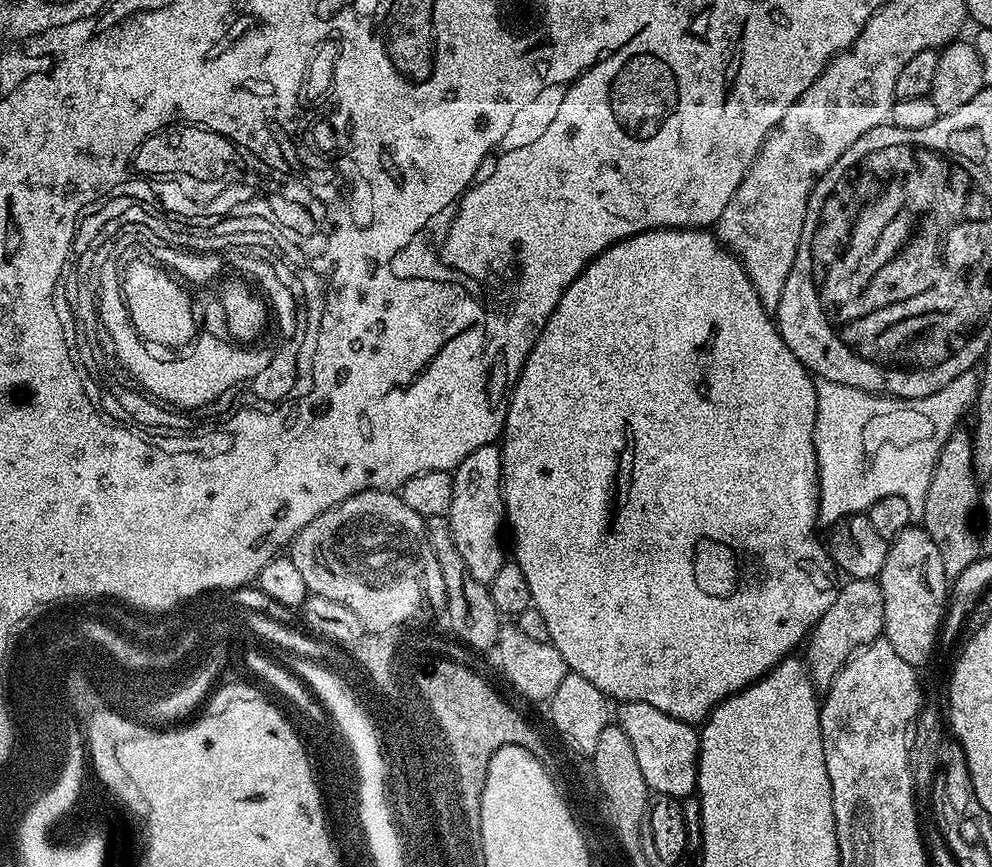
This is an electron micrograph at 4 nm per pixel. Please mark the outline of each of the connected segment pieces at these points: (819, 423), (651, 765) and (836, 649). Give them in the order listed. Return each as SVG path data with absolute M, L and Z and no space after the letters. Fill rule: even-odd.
M963 372L961 376L954 378L954 382L942 386L942 390L926 398L913 400L900 400L896 396L878 396L875 392L858 390L854 386L842 386L838 382L817 379L816 425L812 441L816 447L816 461L820 471L819 523L831 526L846 516L867 513L868 508L874 506L874 502L878 502L878 498L886 496L906 498L913 517L923 517L924 495L930 486L932 467L936 464L935 455L932 453L944 443L944 423L948 420L944 412L954 411L956 404L971 405L973 400L972 372Z
M623 701L615 709L614 720L620 729L630 738L630 746L634 746L634 754L638 757L638 766L642 769L642 778L646 778L649 793L657 796L674 796L688 798L696 792L698 778L698 758L700 757L700 733L693 725L682 722L678 718L670 718L670 714L662 714L658 706L650 706L646 702Z
M879 579L853 580L839 585L830 610L822 614L806 640L806 667L817 689L832 687L832 679L842 670L845 663L861 648L884 635L884 603ZM848 583L848 584L844 584Z

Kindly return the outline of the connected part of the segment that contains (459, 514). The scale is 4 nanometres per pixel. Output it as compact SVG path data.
M496 444L478 446L452 472L452 505L447 514L452 537L466 562L466 570L478 582L488 585L498 574L506 559L500 545L500 524L505 523L504 514L504 457Z

